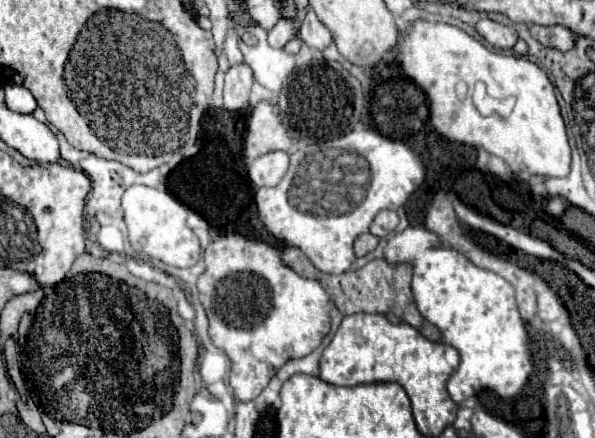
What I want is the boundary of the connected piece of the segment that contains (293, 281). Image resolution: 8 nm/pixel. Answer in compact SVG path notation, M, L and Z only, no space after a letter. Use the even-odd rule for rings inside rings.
M242 233L218 235L206 247L204 261L206 271L198 279L198 291L200 303L204 305L210 321L210 339L232 361L230 387L234 391L234 397L238 401L256 399L276 375L276 365L280 369L292 359L306 357L322 343L322 339L330 333L330 313L334 309L334 303L316 279L300 277L294 269L284 265L276 247Z

